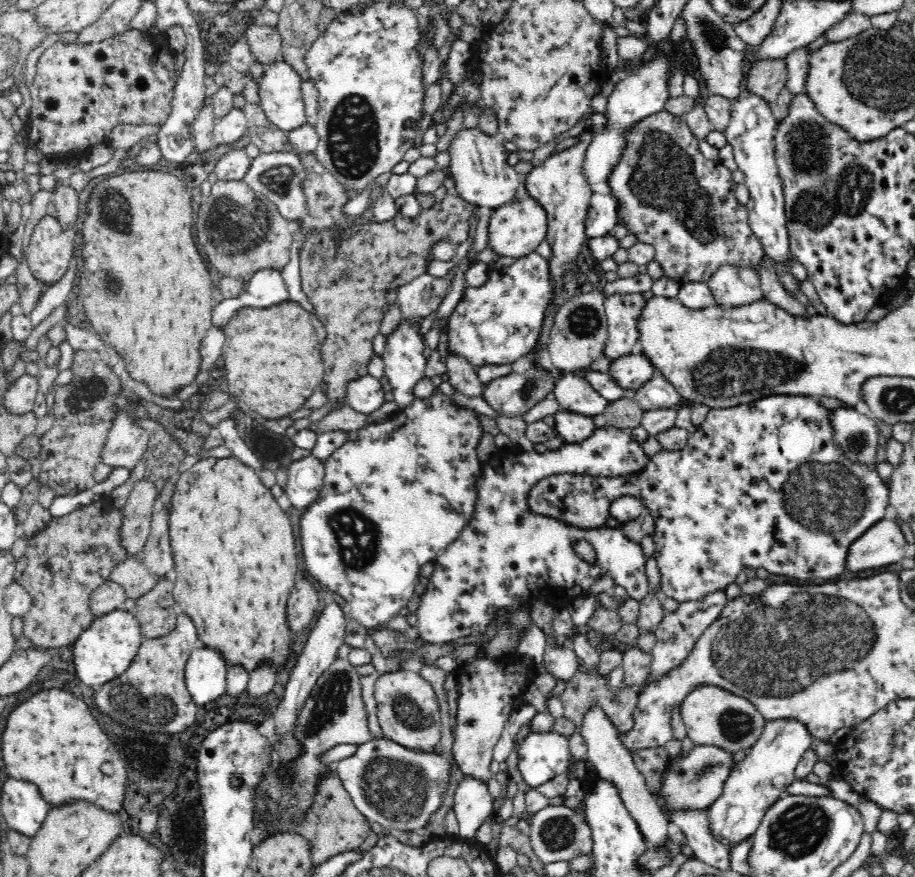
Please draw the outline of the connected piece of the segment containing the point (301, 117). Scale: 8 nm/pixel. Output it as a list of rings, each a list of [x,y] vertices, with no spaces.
[[[282,59],[264,68],[259,84],[260,104],[266,118],[281,131],[296,130],[307,123],[302,83],[294,67]]]

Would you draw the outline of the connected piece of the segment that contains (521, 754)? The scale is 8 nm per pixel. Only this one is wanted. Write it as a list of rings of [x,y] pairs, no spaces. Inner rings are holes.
[[[553,730],[528,733],[519,741],[517,753],[520,774],[530,787],[566,772],[571,758],[569,739]]]

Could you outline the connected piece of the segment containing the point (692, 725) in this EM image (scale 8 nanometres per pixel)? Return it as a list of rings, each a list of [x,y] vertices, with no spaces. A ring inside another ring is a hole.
[[[698,685],[681,702],[681,717],[687,736],[698,745],[718,746],[726,751],[738,752],[756,744],[767,721],[748,699],[731,693],[720,686]]]

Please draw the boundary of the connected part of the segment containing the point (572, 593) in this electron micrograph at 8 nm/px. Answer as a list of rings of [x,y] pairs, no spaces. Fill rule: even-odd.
[[[606,425],[603,428],[598,428],[594,434],[592,434],[592,436],[586,438],[586,440],[583,442],[575,444],[564,443],[559,449],[554,450],[554,452],[544,452],[544,454],[525,451],[514,452],[514,447],[512,447],[510,452],[506,452],[504,456],[502,456],[502,452],[498,452],[498,454],[493,453],[491,455],[491,459],[487,459],[487,461],[485,461],[485,463],[482,465],[482,474],[481,477],[477,480],[477,498],[475,499],[475,509],[472,518],[467,522],[468,524],[464,526],[462,534],[454,540],[454,543],[451,543],[448,548],[444,550],[442,555],[438,556],[438,558],[435,558],[434,563],[436,566],[434,567],[433,573],[428,580],[427,590],[424,592],[424,594],[420,595],[421,603],[416,611],[416,626],[421,640],[426,643],[445,644],[454,641],[457,638],[464,638],[464,636],[482,634],[483,632],[486,632],[486,628],[488,628],[488,626],[490,626],[494,620],[498,620],[498,610],[506,611],[505,622],[508,622],[512,628],[528,630],[530,629],[530,624],[533,622],[529,611],[530,602],[544,601],[553,607],[567,607],[574,598],[585,595],[586,591],[590,590],[590,586],[594,586],[596,580],[598,580],[598,578],[602,578],[602,576],[612,577],[614,584],[618,586],[624,586],[629,598],[633,598],[634,600],[638,601],[642,600],[642,598],[648,594],[648,577],[646,577],[646,569],[644,569],[644,566],[646,566],[646,559],[644,558],[644,552],[642,551],[640,544],[634,543],[632,540],[630,540],[628,536],[624,535],[622,530],[622,526],[625,524],[624,522],[630,522],[630,520],[634,520],[634,518],[641,518],[644,516],[646,509],[640,504],[640,502],[638,502],[638,500],[634,500],[634,498],[620,498],[620,500],[614,500],[613,504],[608,509],[608,512],[609,515],[612,516],[616,522],[618,522],[620,527],[609,528],[605,525],[602,528],[599,527],[591,530],[574,528],[565,522],[560,522],[558,519],[551,519],[550,517],[542,516],[541,514],[538,516],[538,514],[530,510],[529,504],[527,503],[530,489],[538,481],[549,478],[553,475],[567,473],[576,475],[578,473],[590,477],[618,478],[620,476],[626,476],[626,474],[642,472],[642,470],[646,468],[646,464],[648,464],[648,460],[650,460],[650,458],[645,454],[644,449],[642,449],[640,445],[640,443],[632,439],[629,431]],[[581,540],[588,541],[592,545],[592,548],[594,548],[596,557],[593,564],[584,561],[574,551],[574,545]]]

